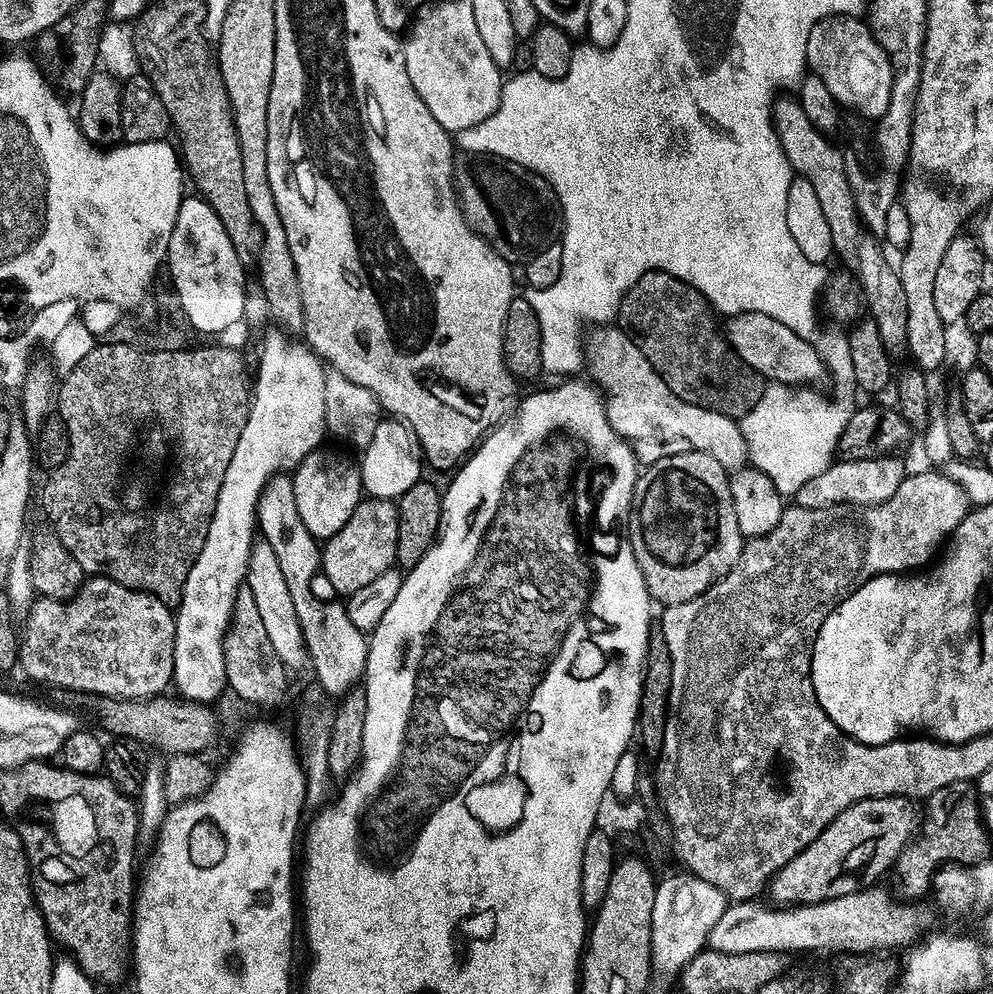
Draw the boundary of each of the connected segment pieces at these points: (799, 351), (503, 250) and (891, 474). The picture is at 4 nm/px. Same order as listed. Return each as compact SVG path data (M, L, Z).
M740 312L737 316L728 316L722 331L728 337L731 346L746 362L746 366L760 373L765 381L791 386L812 386L815 380L826 376L826 365L816 350L815 343L803 340L790 326L782 326L778 318L761 312Z
M468 154L465 160L457 159L454 164L454 183L456 199L468 224L489 244L501 258L513 266L523 265L541 252L559 241L562 236L562 213L556 191L537 174L520 164L502 160L495 156Z
M877 454L866 459L839 459L824 472L807 480L794 495L795 503L801 508L818 509L835 507L837 504L868 507L890 498L904 481L906 469L894 454Z

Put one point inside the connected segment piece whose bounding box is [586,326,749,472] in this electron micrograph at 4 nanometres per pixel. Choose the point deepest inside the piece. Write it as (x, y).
(640, 406)

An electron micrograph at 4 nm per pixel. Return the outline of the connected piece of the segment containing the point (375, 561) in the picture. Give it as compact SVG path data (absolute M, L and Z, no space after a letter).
M361 499L360 504L354 510L354 514L346 522L346 526L342 526L342 530L338 530L338 534L334 534L322 544L322 576L332 583L332 588L336 592L349 594L369 585L374 578L382 574L383 571L391 569L396 561L396 545L398 543L399 528L399 510L397 505L391 499Z

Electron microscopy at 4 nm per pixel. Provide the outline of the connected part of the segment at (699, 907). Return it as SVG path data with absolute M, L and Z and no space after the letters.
M691 874L668 876L656 885L652 911L652 966L657 973L675 977L695 956L705 951L714 922L722 918L725 892Z

